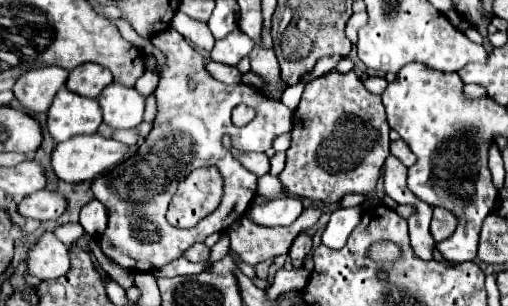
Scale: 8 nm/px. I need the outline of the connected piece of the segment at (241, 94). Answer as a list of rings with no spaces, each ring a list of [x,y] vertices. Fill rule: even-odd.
[[[167,28],[165,32],[157,34],[151,38],[151,44],[165,56],[165,64],[159,64],[155,56],[145,56],[145,68],[155,72],[159,76],[159,86],[155,90],[155,98],[157,98],[157,116],[153,120],[153,130],[149,132],[149,136],[145,138],[145,142],[139,146],[137,154],[133,154],[131,158],[123,160],[121,164],[117,164],[113,170],[109,170],[107,174],[99,176],[93,180],[93,194],[99,202],[105,202],[107,210],[109,210],[109,226],[105,230],[105,234],[99,238],[101,250],[119,266],[127,268],[127,260],[133,262],[131,268],[135,268],[135,272],[151,272],[155,268],[161,268],[165,264],[169,264],[171,260],[179,258],[189,246],[193,246],[195,242],[203,242],[209,234],[213,232],[225,232],[233,226],[233,222],[237,222],[251,206],[251,200],[257,194],[257,176],[251,174],[229,150],[225,150],[221,146],[221,138],[223,134],[229,134],[233,138],[233,148],[235,150],[243,150],[243,152],[265,152],[267,148],[271,148],[271,142],[275,136],[285,134],[291,130],[293,126],[293,112],[283,104],[283,102],[275,102],[271,98],[265,98],[261,94],[261,90],[247,86],[247,84],[233,84],[227,86],[219,80],[215,80],[207,68],[205,68],[205,60],[203,56],[173,28]],[[187,76],[191,76],[197,82],[195,90],[189,90],[187,86]],[[237,104],[247,104],[253,106],[257,116],[253,122],[249,122],[243,128],[237,128],[231,122],[231,110]],[[203,166],[215,166],[219,168],[221,176],[223,176],[223,198],[221,198],[221,206],[217,210],[213,210],[209,216],[205,216],[205,220],[201,220],[197,226],[193,228],[175,228],[165,220],[165,212],[167,206],[177,190],[179,180],[183,180],[187,174],[191,174],[191,170],[203,168]]]

